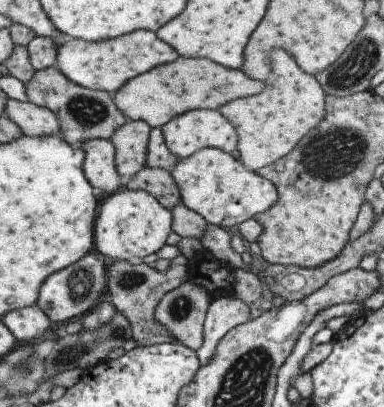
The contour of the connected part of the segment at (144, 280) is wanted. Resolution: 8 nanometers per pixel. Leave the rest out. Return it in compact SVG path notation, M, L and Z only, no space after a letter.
M183 256L173 258L165 272L156 271L143 263L131 264L128 261L116 260L106 267L106 299L129 321L132 340L137 347L160 343L179 343L163 325L155 322L154 308L161 297L171 289L178 287L189 277L188 260Z

